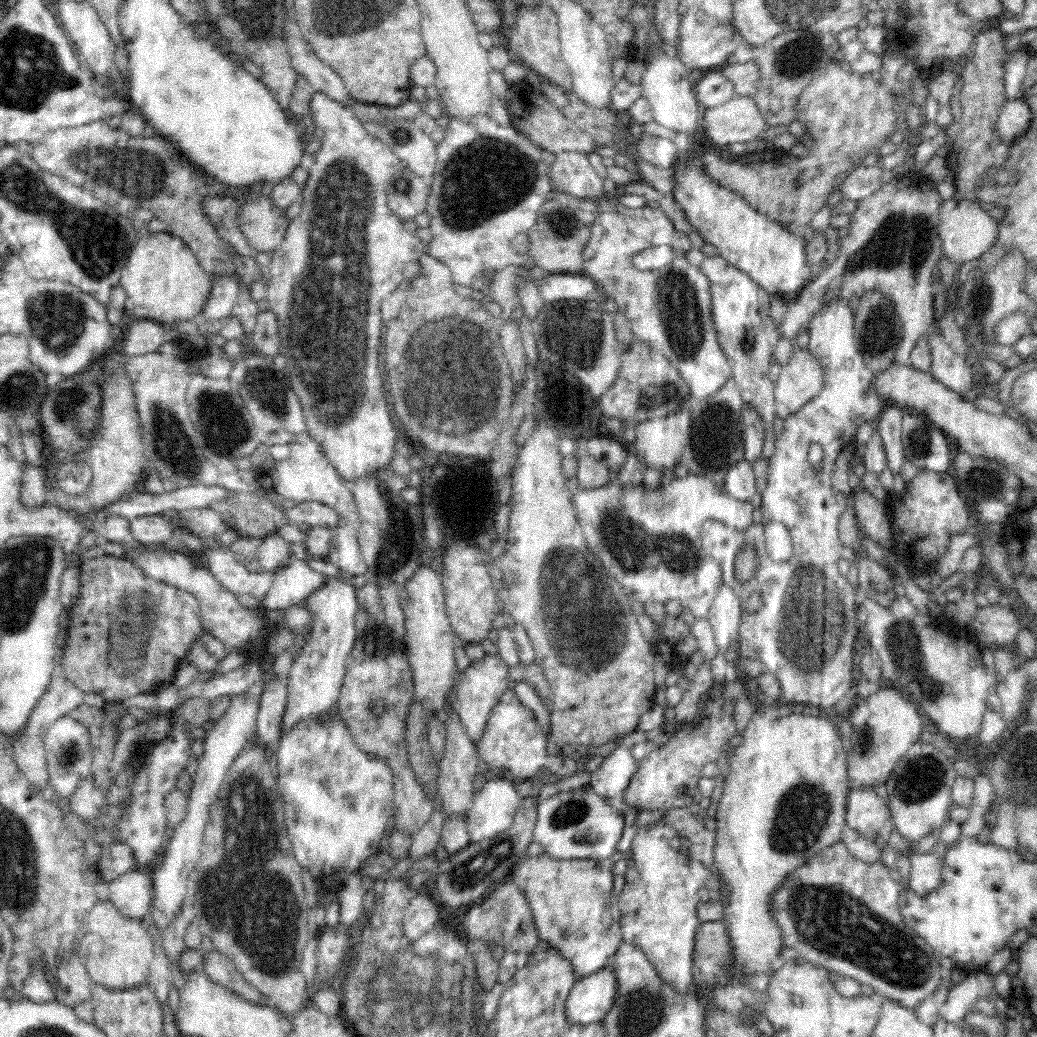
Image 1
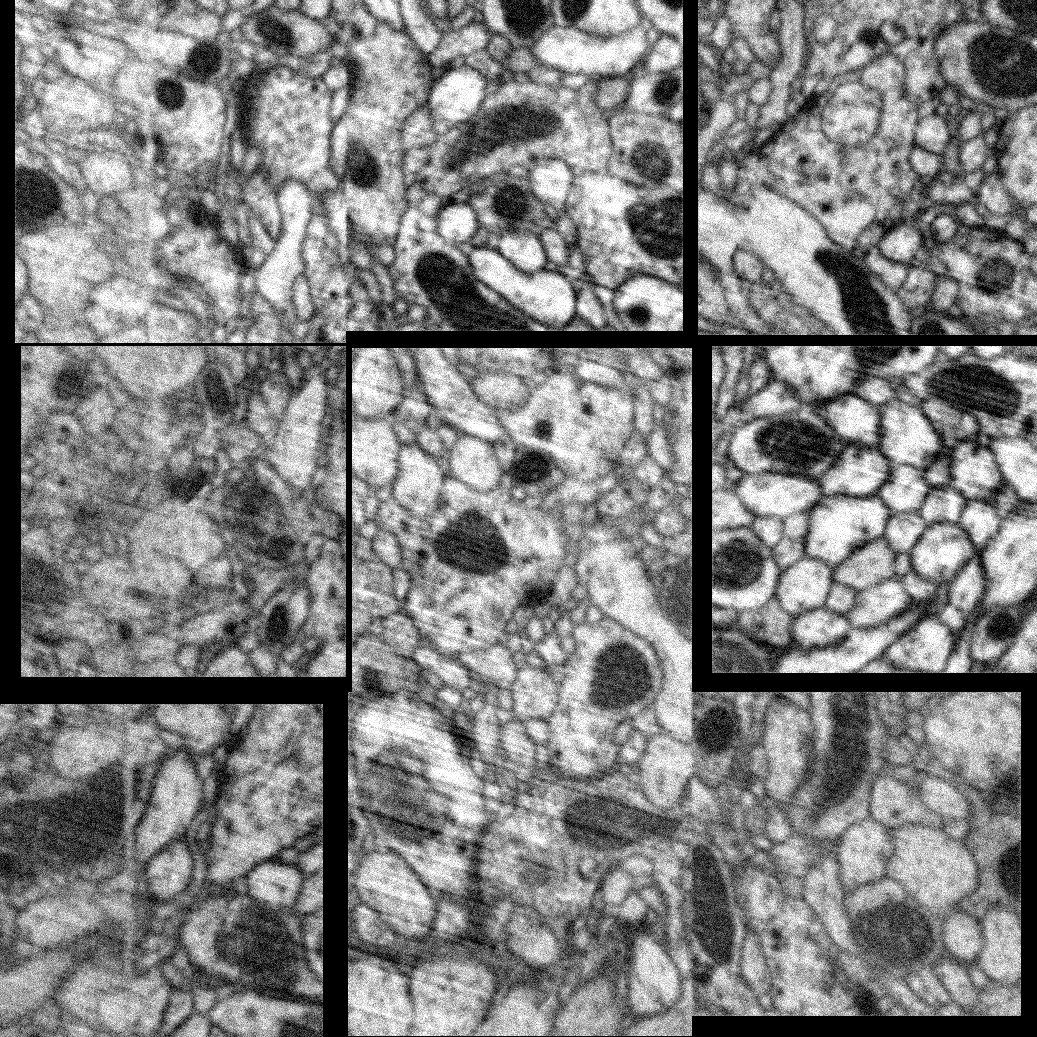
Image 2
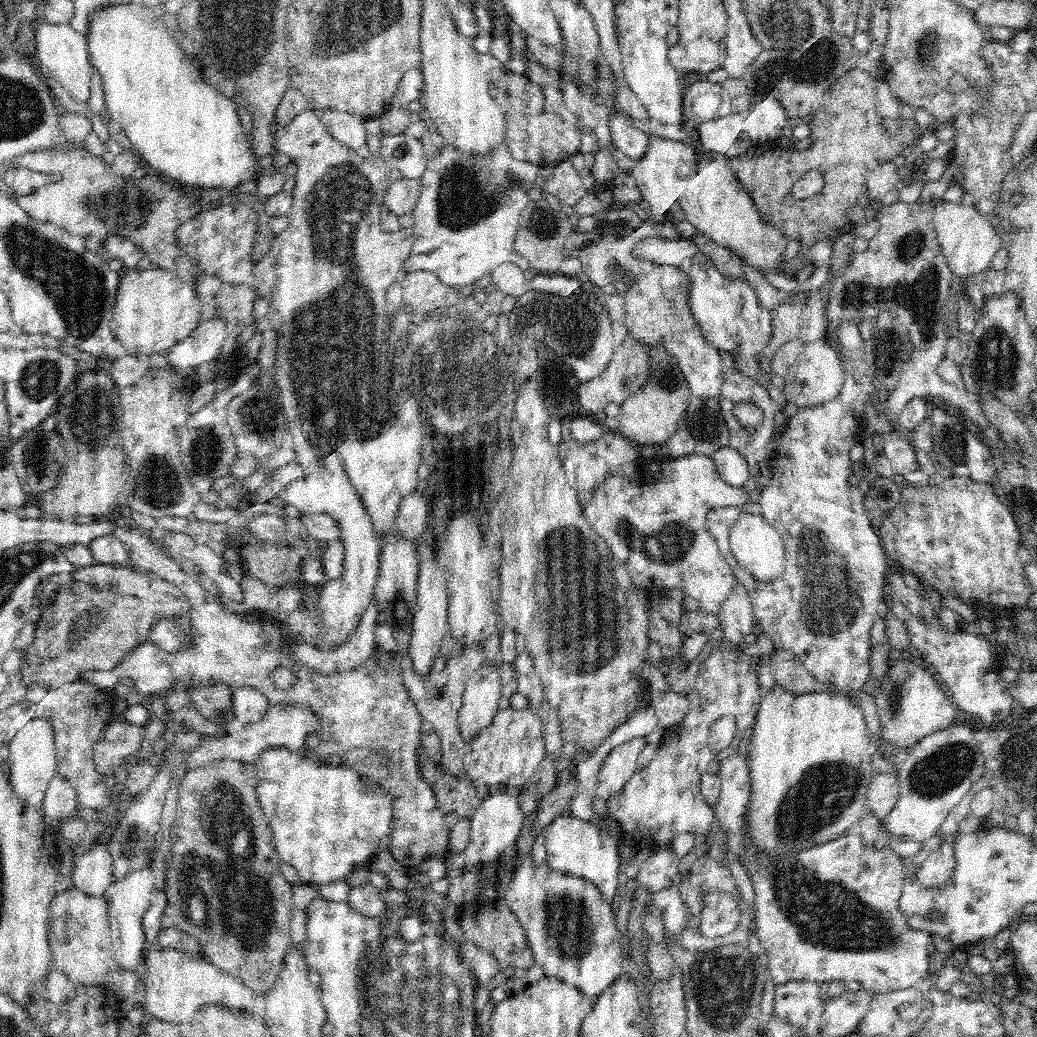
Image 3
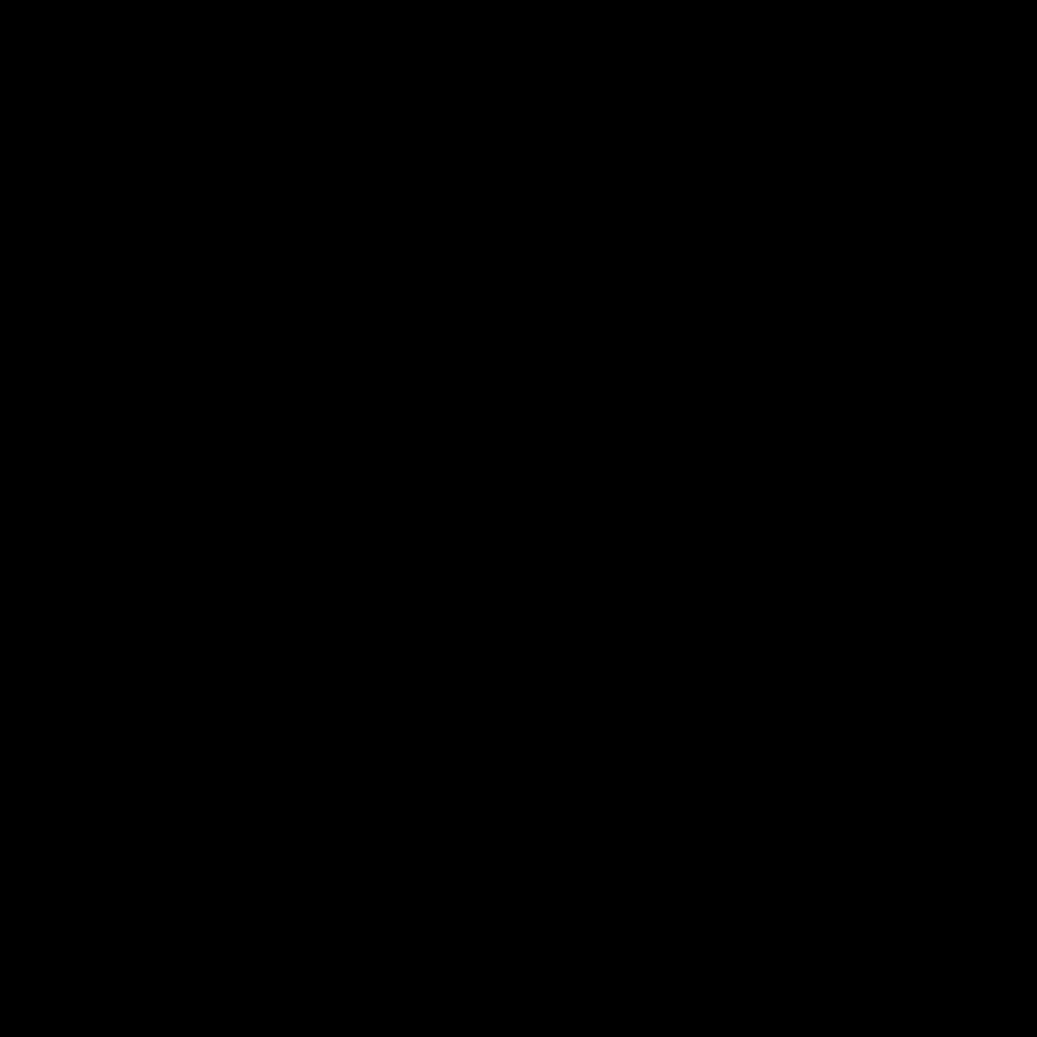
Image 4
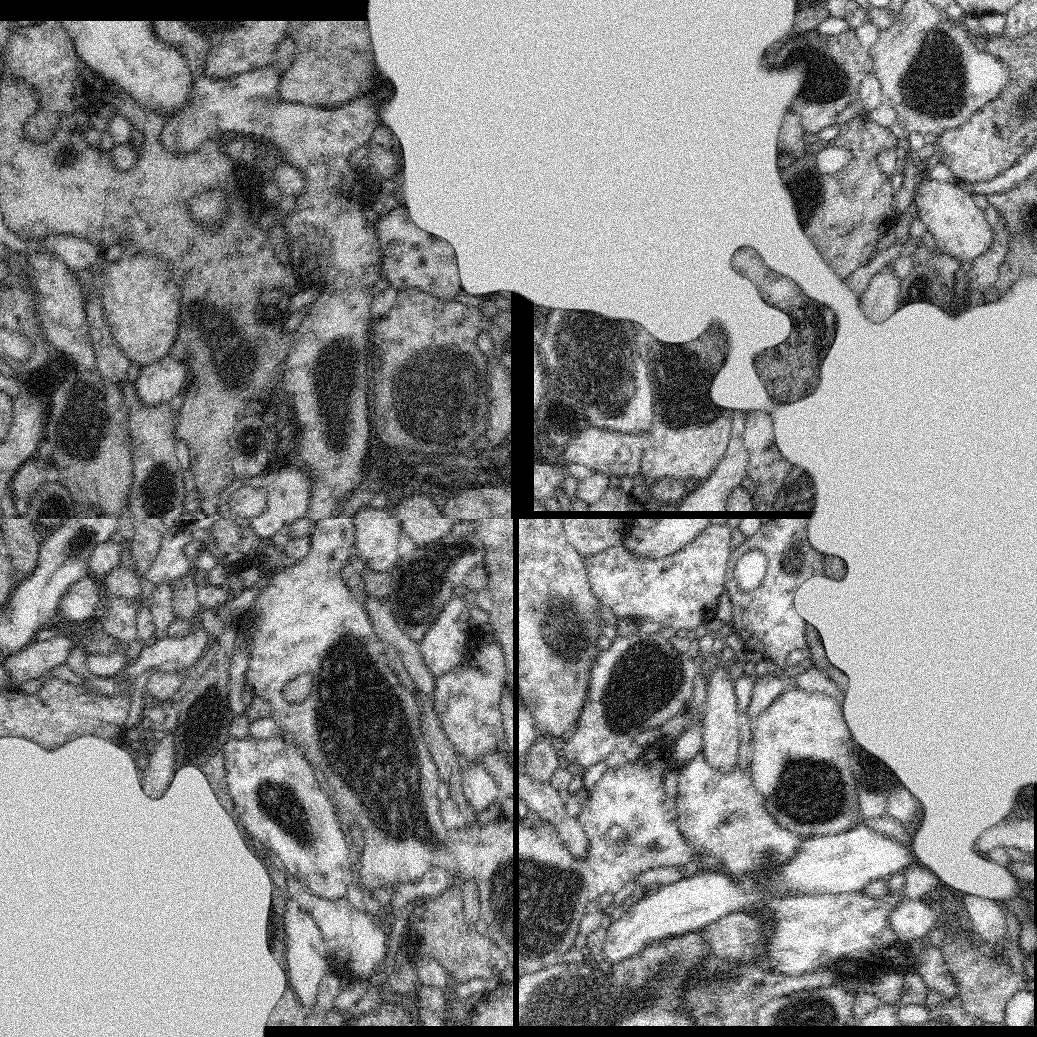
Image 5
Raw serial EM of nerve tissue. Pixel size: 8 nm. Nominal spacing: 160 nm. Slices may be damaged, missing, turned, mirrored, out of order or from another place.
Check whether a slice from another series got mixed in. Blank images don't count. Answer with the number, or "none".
2

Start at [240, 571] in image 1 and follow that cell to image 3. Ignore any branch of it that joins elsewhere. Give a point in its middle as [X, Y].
[145, 555]

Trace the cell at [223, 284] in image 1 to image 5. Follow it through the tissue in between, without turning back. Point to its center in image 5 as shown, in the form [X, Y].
[162, 382]

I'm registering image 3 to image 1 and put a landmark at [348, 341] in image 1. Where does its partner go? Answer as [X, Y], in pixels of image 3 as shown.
[349, 344]

